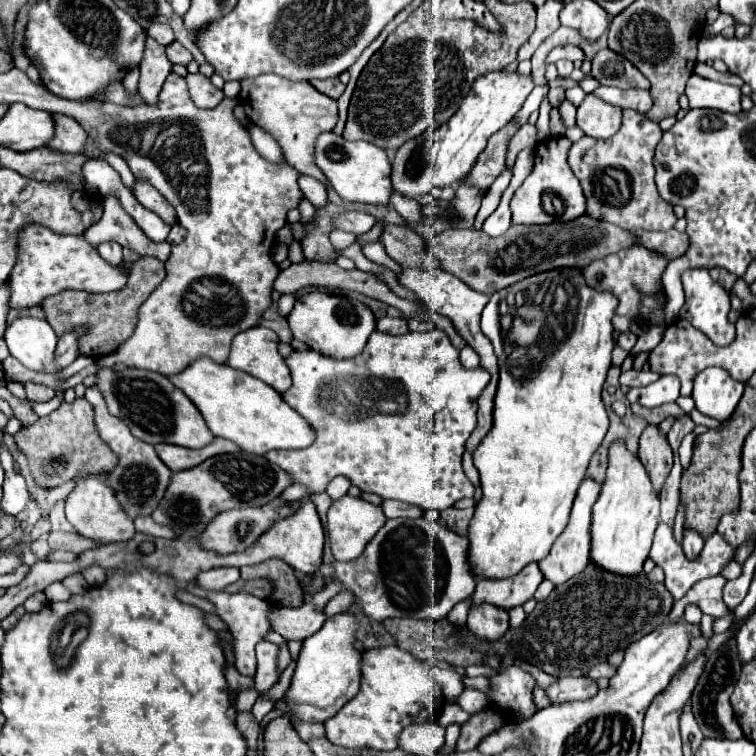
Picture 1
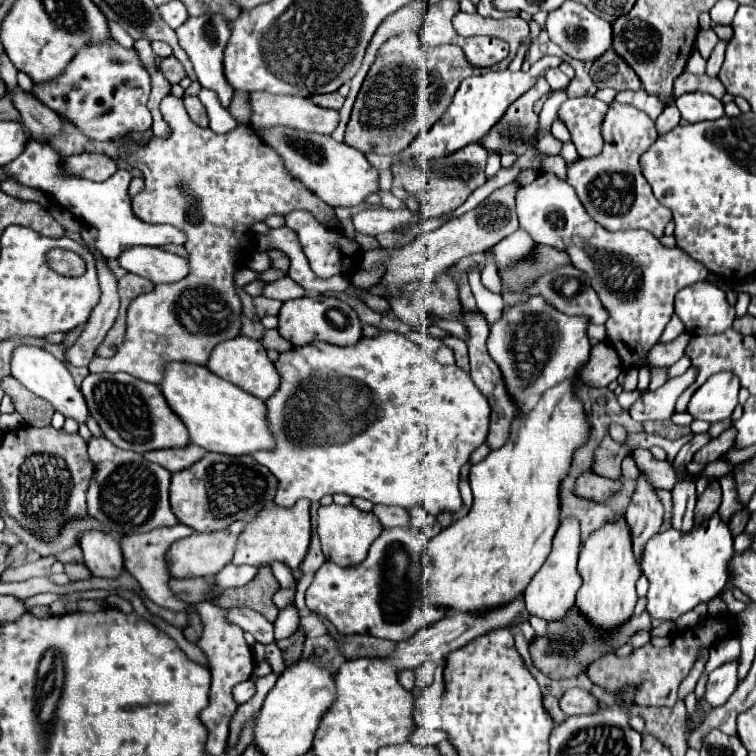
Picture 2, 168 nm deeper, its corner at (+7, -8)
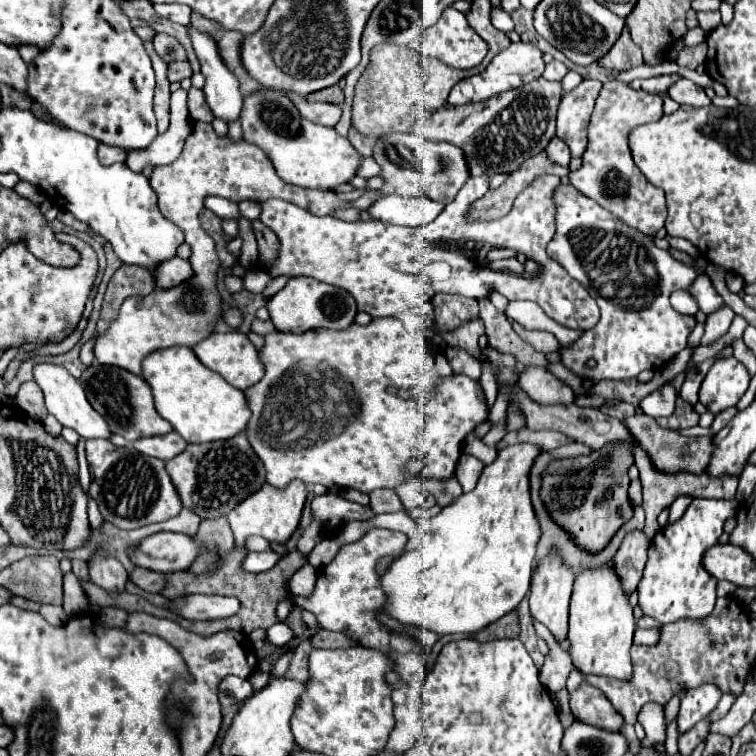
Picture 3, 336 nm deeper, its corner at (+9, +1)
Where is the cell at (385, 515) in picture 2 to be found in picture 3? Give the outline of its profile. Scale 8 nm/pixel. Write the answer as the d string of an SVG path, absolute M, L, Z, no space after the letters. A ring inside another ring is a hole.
M375 489L375 491L369 493L369 497L371 497L369 505L371 505L371 509L375 513L393 513L393 511L401 511L403 509L401 499L391 489Z

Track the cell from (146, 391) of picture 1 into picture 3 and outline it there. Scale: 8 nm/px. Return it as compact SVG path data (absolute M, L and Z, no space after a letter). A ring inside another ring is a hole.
M93 363L89 365L83 375L81 375L81 385L87 393L89 403L97 409L97 413L107 421L113 433L125 437L129 443L141 439L141 437L151 437L151 435L165 435L171 433L173 427L169 421L165 421L157 411L155 411L155 401L149 383L133 375L131 371L125 371L121 367L113 365L99 365Z

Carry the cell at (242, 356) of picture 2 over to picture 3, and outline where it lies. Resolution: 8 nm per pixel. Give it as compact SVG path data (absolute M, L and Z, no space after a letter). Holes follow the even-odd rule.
M231 331L231 333L213 333L211 337L203 339L199 345L195 345L195 355L197 359L217 371L227 383L231 383L233 387L245 391L249 387L253 387L257 381L261 381L261 377L265 375L265 367L259 359L259 351L255 349L255 345L249 341L249 337L241 331Z

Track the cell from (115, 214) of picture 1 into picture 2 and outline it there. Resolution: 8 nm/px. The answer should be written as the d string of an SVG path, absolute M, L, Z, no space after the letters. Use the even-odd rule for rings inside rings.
M149 246L125 250L119 256L119 266L151 280L153 284L173 284L189 274L189 262L185 258Z

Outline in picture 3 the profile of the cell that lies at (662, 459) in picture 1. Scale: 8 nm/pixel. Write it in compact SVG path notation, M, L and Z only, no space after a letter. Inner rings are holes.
M635 529L625 535L619 551L613 557L613 567L619 573L627 593L631 593L637 587L643 575L643 569L647 563L647 549L649 549L647 535Z

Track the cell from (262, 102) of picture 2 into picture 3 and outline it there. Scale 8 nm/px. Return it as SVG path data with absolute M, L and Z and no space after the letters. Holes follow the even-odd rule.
M291 91L285 93L285 95L293 101L293 105L299 109L299 113L305 119L313 121L313 123L319 123L319 125L325 125L325 127L333 127L341 117L341 107L337 107L337 105L331 105L331 103L309 103L303 95L291 93Z

